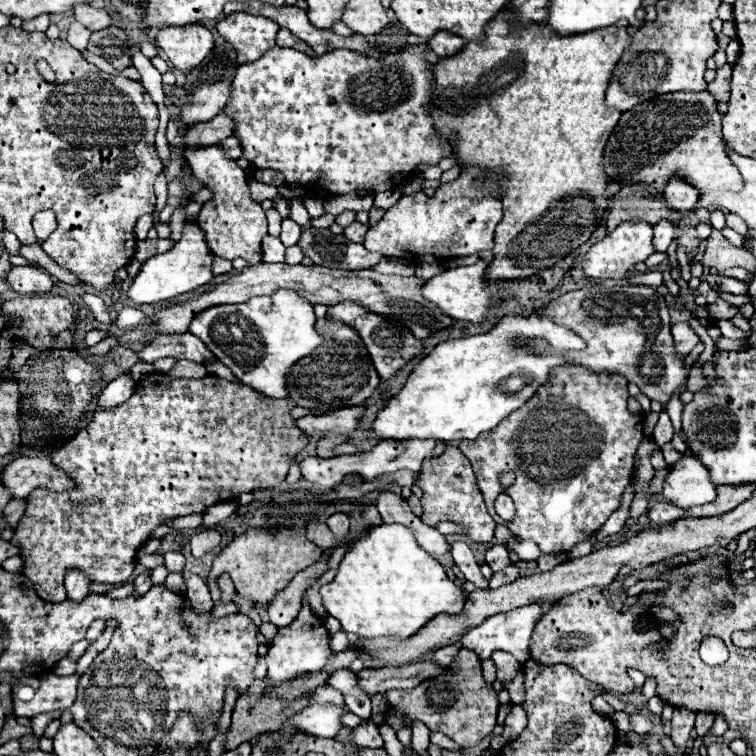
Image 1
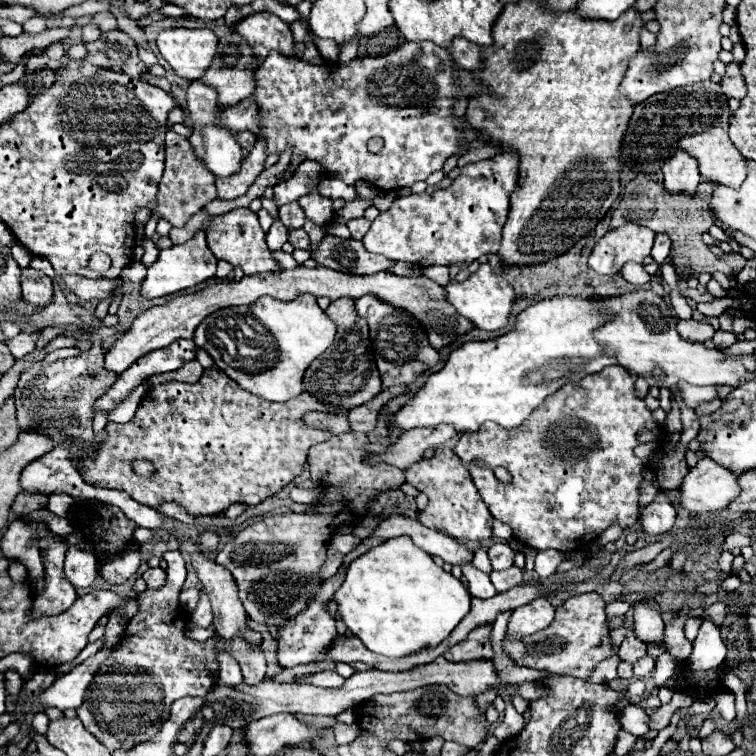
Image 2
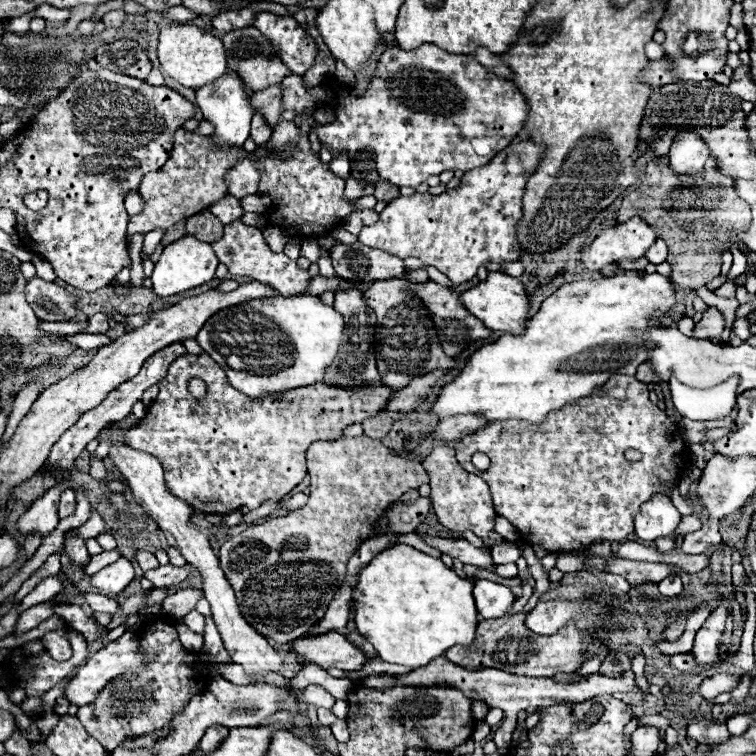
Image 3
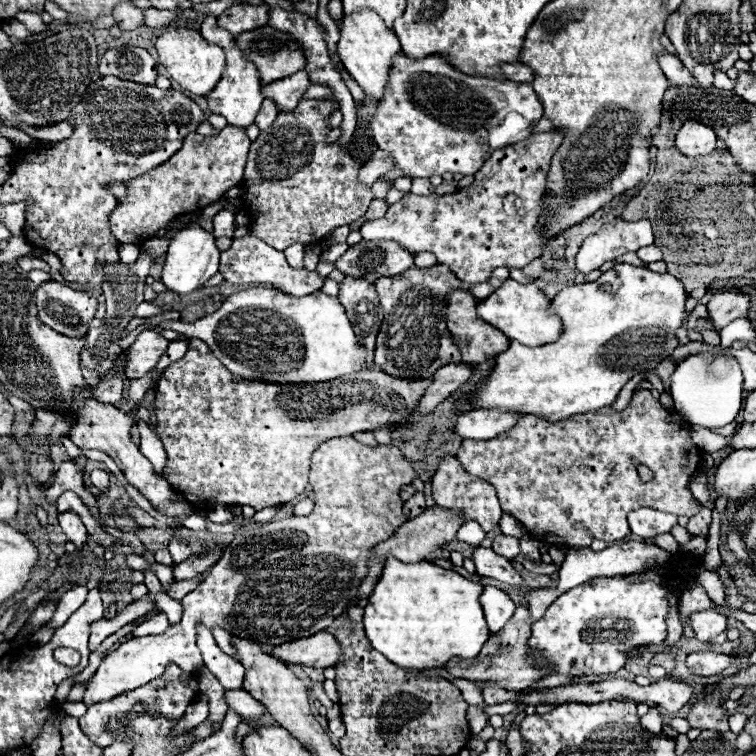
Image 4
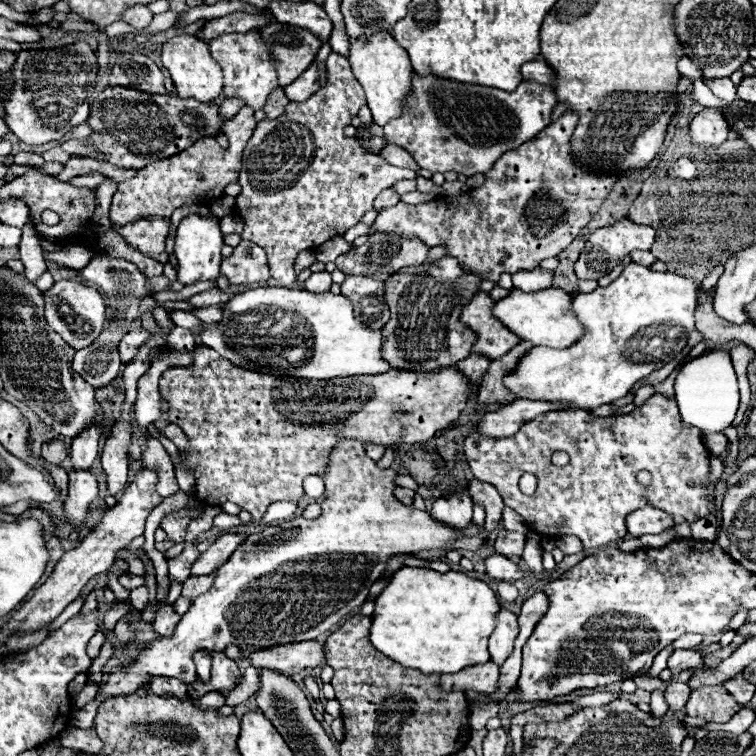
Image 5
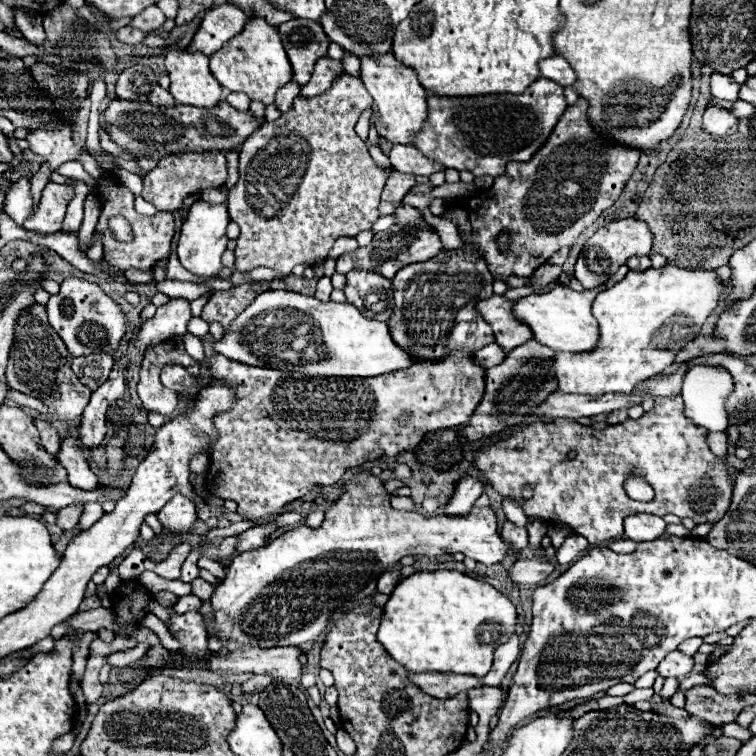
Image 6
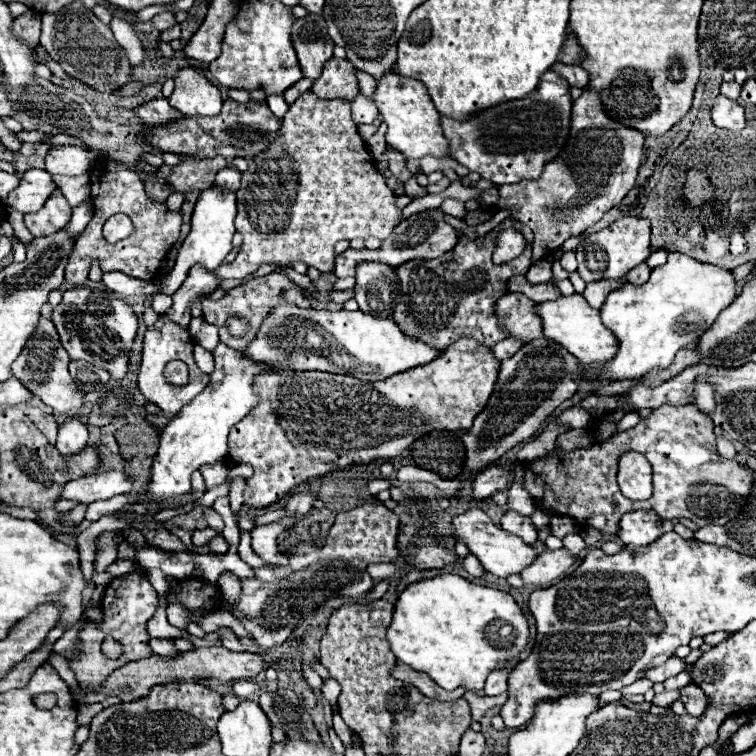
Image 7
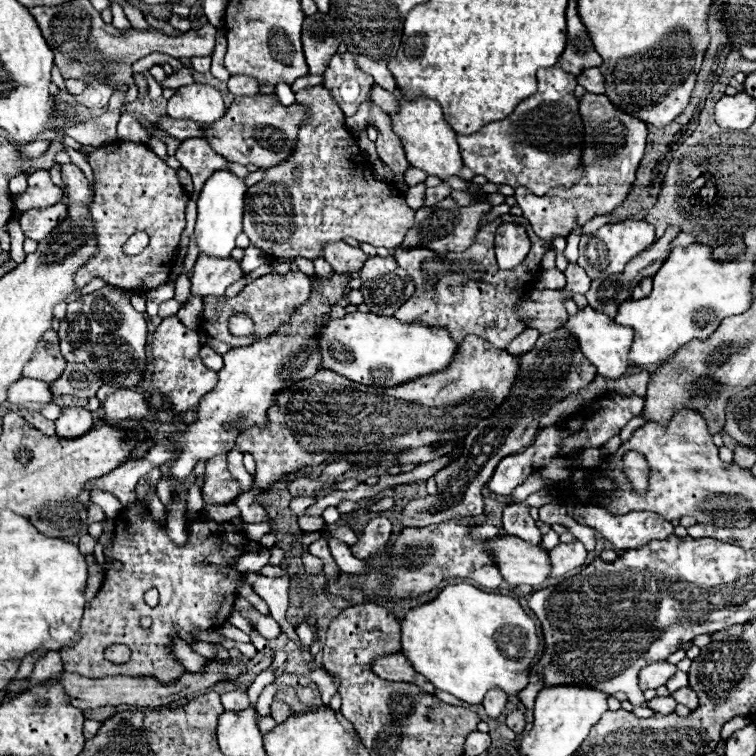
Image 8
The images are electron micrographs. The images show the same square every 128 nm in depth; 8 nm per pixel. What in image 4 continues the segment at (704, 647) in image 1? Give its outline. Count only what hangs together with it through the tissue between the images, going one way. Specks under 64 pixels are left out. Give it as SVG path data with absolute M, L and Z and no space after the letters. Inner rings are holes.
M708 608L708 610L700 610L700 612L692 612L688 618L684 618L680 612L680 622L692 626L692 630L696 632L696 638L700 642L708 642L714 636L722 634L727 629L726 614L718 612L716 608Z

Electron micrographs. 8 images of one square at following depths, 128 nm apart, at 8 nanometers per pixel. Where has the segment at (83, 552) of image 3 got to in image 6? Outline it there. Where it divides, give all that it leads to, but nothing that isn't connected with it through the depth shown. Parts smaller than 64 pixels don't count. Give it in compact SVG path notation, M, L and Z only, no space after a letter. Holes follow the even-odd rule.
M74 436L62 438L58 462L68 470L68 482L72 486L82 488L82 490L94 490L98 486L98 478L88 468L84 450L82 450L82 442L78 438L74 438Z

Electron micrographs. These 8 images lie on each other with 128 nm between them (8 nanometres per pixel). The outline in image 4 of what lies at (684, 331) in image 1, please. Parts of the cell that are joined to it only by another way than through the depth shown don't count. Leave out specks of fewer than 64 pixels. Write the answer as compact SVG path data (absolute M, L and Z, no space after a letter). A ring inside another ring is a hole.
M724 288L718 290L708 302L708 316L716 330L724 328L726 324L746 318L750 312L750 294L742 292L740 288Z

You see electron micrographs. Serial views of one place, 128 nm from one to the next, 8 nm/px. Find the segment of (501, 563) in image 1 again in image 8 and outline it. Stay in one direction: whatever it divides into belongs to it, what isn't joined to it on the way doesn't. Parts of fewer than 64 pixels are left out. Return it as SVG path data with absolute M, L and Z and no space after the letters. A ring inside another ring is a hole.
M524 502L510 504L504 508L502 514L502 528L510 536L518 536L530 544L540 544L540 530L536 528L534 520L528 514L528 506Z

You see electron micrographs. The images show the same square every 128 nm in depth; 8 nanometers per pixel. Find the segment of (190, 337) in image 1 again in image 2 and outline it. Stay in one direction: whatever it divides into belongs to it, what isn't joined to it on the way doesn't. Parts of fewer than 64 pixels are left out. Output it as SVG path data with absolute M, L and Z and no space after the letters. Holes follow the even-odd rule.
M176 340L164 350L148 352L144 358L136 360L136 364L132 364L124 374L120 374L120 378L110 386L108 394L102 394L100 400L94 402L94 412L98 410L112 412L118 404L122 404L128 398L128 394L136 386L144 384L150 376L174 372L194 358L196 358L196 346L192 340Z

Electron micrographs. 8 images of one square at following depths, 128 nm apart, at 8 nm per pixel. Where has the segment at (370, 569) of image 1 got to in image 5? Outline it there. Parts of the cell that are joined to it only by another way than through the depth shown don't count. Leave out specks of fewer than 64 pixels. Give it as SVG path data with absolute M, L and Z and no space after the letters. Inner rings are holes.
M400 568L386 590L376 598L376 610L372 614L370 640L384 656L400 662L406 668L420 670L424 674L454 674L468 666L476 666L490 660L488 638L496 626L496 614L500 602L496 592L482 580L470 578L462 572L434 572L424 568Z

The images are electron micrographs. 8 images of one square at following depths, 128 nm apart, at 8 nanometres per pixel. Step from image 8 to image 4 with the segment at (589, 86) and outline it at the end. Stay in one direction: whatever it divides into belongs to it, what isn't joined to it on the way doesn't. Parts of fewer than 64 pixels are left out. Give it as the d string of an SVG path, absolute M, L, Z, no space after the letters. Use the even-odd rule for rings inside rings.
M522 62L516 64L502 64L502 72L506 74L508 80L512 82L532 82L534 80L534 70Z

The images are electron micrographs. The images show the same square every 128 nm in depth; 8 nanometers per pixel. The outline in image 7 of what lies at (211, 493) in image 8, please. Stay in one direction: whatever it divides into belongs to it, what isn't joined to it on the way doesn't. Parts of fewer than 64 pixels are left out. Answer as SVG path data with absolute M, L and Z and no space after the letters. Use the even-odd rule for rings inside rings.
M214 462L214 464L204 464L200 467L200 472L206 482L206 490L212 490L214 486L220 486L226 482L230 468L224 462Z

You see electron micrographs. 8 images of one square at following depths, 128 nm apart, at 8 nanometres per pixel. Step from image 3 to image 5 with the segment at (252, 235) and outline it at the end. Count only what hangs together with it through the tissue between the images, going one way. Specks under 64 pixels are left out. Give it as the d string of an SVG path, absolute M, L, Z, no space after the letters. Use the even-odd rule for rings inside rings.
M242 240L230 258L222 262L222 274L232 284L254 284L270 278L268 260L260 246ZM316 272L316 274L312 274L312 276L304 282L304 286L306 286L308 292L316 292L316 294L318 294L318 292L320 292L320 294L328 292L330 286L332 286L330 272Z

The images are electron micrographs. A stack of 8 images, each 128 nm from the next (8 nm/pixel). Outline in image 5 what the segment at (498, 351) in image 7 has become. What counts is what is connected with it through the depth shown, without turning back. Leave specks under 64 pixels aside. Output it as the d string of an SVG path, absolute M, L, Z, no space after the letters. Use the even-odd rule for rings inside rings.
M470 354L462 364L456 364L456 368L458 368L464 376L468 376L472 382L478 382L478 380L484 376L484 372L488 370L490 362L492 362L492 360L482 358L480 354Z

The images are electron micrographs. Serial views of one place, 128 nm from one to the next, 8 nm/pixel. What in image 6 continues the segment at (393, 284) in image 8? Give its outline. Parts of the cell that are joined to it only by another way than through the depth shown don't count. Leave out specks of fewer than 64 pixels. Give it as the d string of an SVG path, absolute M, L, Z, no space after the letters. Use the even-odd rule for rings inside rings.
M372 270L348 272L344 294L366 318L386 322L394 310L392 282Z

